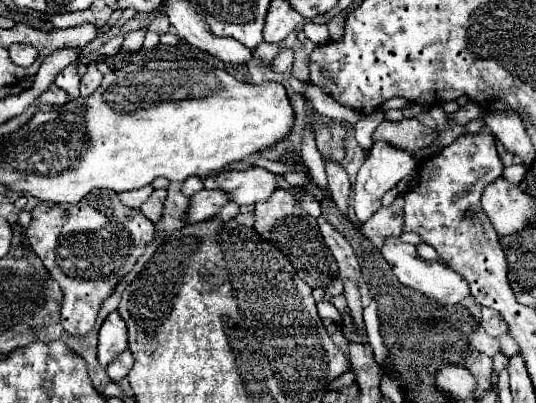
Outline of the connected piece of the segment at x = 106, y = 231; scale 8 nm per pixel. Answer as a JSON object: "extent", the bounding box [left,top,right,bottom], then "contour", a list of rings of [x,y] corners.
{"extent":[25,189,155,337],"contour":[[[93,189],[77,205],[35,205],[25,235],[65,293],[61,325],[67,333],[81,337],[95,325],[97,311],[113,287],[133,269],[135,261],[153,241],[155,227],[141,209],[125,207],[117,193]]]}

